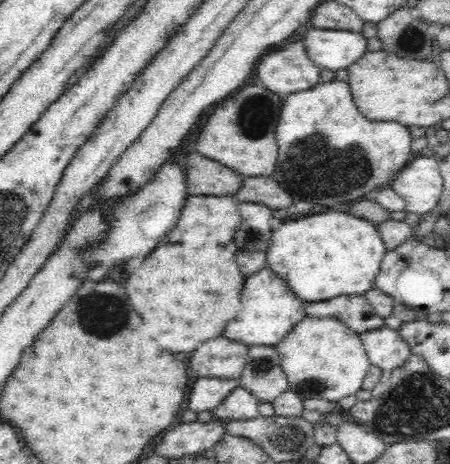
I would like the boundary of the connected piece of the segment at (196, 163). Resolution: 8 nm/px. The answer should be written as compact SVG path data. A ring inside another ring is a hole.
M200 154L186 158L185 170L188 195L234 196L245 180L242 174Z

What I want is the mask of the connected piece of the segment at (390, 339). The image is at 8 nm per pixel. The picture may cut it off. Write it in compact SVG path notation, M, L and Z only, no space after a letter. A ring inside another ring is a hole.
M380 327L359 334L370 364L382 370L398 368L411 354L410 347L397 330Z

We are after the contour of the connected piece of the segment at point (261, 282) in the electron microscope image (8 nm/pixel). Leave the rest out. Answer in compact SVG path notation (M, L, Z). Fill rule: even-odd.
M267 266L246 278L240 294L238 316L228 322L222 336L246 346L275 346L305 317L305 301L300 300L287 282Z

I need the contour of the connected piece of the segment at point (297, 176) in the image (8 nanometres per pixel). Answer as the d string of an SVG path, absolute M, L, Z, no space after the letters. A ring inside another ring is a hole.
M332 79L283 100L277 124L278 166L272 178L288 194L300 196L302 200L312 200L322 206L350 202L392 183L398 171L410 162L412 139L409 128L398 122L372 122L364 117L353 101L348 81Z

